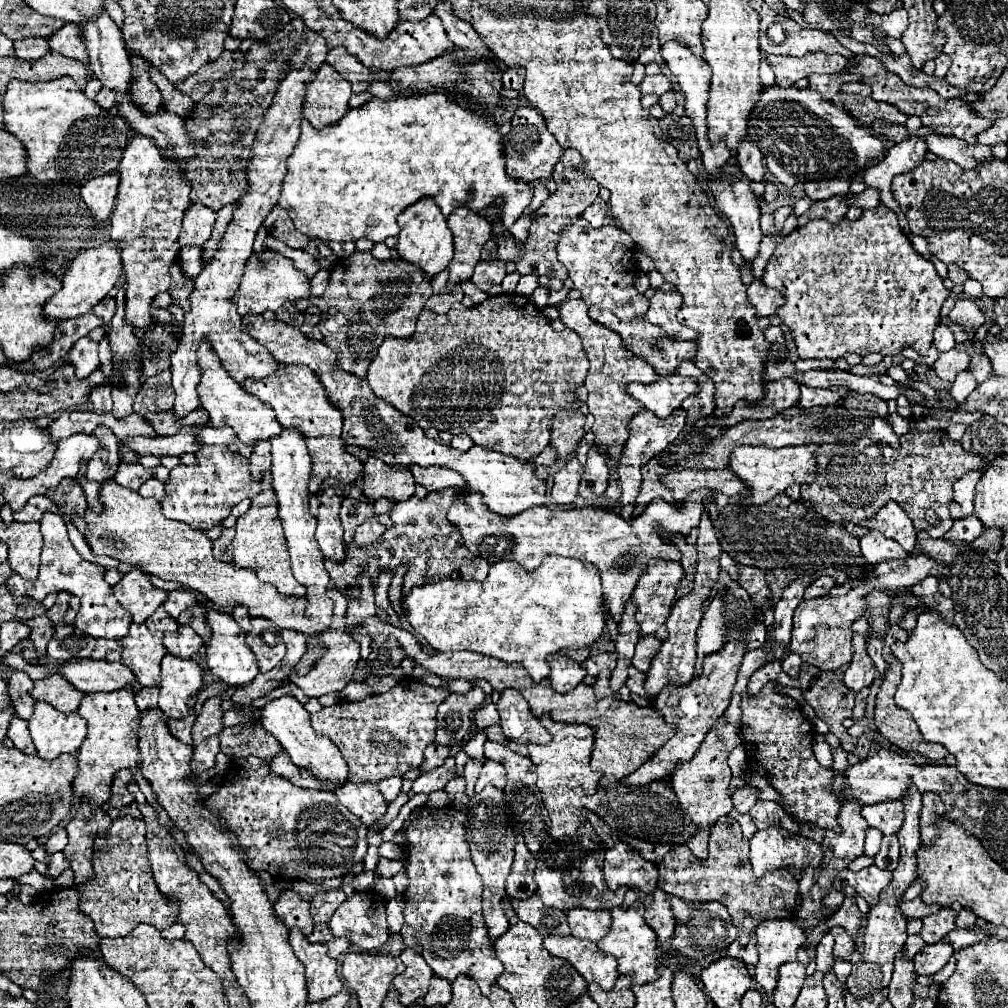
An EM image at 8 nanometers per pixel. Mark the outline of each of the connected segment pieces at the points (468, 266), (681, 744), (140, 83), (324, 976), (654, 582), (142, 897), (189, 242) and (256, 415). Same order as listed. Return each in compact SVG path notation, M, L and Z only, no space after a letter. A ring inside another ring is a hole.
M459 206L447 218L447 226L455 238L455 256L449 264L449 282L465 282L479 264L481 248L491 238L491 224L477 212Z
M739 640L727 642L725 648L721 650L721 654L711 654L709 658L705 658L701 678L693 678L689 682L689 686L681 686L681 690L665 690L665 694L661 694L661 698L657 698L655 708L663 716L667 716L667 722L671 726L677 726L677 734L671 740L667 740L665 746L661 750L657 750L657 754L649 762L645 762L637 772L633 772L629 778L623 778L625 784L643 786L653 780L663 780L675 770L675 766L679 762L685 762L695 756L701 742L705 740L705 734L713 728L715 720L723 716L723 712L727 710L727 706L731 702L733 686L735 686L737 672L741 668L745 652L747 652L745 642L739 642Z
M130 55L130 61L134 68L134 80L131 82L127 100L143 114L157 114L161 110L161 94L149 76L152 64L136 55Z
M291 928L289 942L295 956L305 966L309 1002L325 1000L343 988L343 982L337 976L337 962L327 956L325 944L311 944L299 928Z
M657 558L649 560L645 572L641 574L641 578L633 590L633 600L639 606L635 618L641 626L643 636L655 636L661 640L667 638L669 632L665 628L665 622L671 614L671 606L675 602L675 594L677 594L677 588L679 588L679 582L683 580L683 576L685 576L685 572L679 562L667 562L667 560L657 560Z
M133 816L117 818L105 834L95 838L93 872L95 878L77 884L75 890L79 892L79 910L93 920L101 938L127 936L137 924L151 924L157 930L165 930L177 920L177 904L169 902L169 898L161 898L153 880L143 819Z
M191 204L183 216L183 230L179 232L181 246L201 246L209 240L217 214L201 204Z
M203 342L199 346L199 366L201 366L201 382L199 382L199 396L203 408L209 412L209 424L215 428L231 426L235 430L235 436L247 444L247 446L257 446L261 440L271 440L273 436L281 434L281 424L277 416L273 414L271 406L261 402L257 396L247 394L241 384L237 384L229 374L225 374L219 358L213 354L211 346Z

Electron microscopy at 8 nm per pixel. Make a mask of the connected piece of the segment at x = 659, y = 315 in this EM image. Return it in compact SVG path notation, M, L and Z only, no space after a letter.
M675 290L655 292L655 296L649 300L647 320L651 324L665 328L677 340L697 340L693 330L689 330L687 326L681 326L681 322L677 322L675 314L677 314L679 306L681 306L681 294L677 294Z

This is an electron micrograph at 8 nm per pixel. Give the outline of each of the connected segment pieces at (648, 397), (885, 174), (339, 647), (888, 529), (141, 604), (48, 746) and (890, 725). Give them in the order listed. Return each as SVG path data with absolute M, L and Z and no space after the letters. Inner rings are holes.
M663 376L661 380L657 380L655 384L649 386L641 386L637 384L629 384L627 386L627 394L631 394L635 400L643 402L647 410L655 412L655 416L659 418L667 418L671 416L685 398L695 396L699 392L699 384L695 378L687 378L687 376Z
M911 136L895 146L891 146L885 152L885 158L877 164L873 164L867 174L865 174L865 184L871 188L879 188L881 190L881 204L885 204L887 208L891 208L895 214L899 214L900 228L908 235L910 229L908 221L904 214L901 214L901 208L897 206L897 202L891 196L891 180L897 174L903 172L911 172L913 168L921 166L927 154L927 142L923 136Z
M331 630L323 632L321 638L325 638L325 646L329 646L325 658L321 658L321 662L317 662L317 666L303 678L291 678L291 682L295 682L311 698L341 692L347 682L351 682L359 662L359 644L349 634Z
M897 502L885 504L877 512L877 518L865 520L865 522L861 522L861 526L879 530L887 538L895 538L905 548L907 554L911 554L915 550L915 536L917 536L915 528L911 524L911 518L905 514L905 510L901 506L897 506Z
M133 566L133 570L125 574L117 586L113 586L113 594L117 596L121 606L131 612L133 622L143 624L163 604L167 592L153 588L149 574Z
M45 702L35 704L35 712L29 720L29 732L37 750L37 756L53 760L61 754L77 752L87 736L87 722L77 714L65 714Z
M883 654L883 658L887 660L889 668L887 668L887 672L885 672L883 684L881 684L879 694L877 694L877 700L875 700L875 724L877 724L877 730L881 732L881 736L883 736L889 744L893 744L893 746L897 746L897 748L901 748L901 750L905 750L905 752L919 752L921 756L925 756L925 758L931 760L931 762L943 760L943 758L947 756L945 746L925 742L923 736L921 736L921 732L919 732L919 728L917 728L917 724L915 724L915 720L911 718L911 714L905 712L905 710L901 710L901 708L895 704L895 700L893 700L895 690L897 690L897 686L899 686L899 682L901 682L901 662L897 662L897 658L895 658L893 654Z

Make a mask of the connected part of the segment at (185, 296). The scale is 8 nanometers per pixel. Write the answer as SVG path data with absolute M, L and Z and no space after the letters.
M173 262L173 266L171 266L171 288L169 288L173 304L177 304L185 312L189 312L191 290L193 290L193 280L181 272L179 262Z

